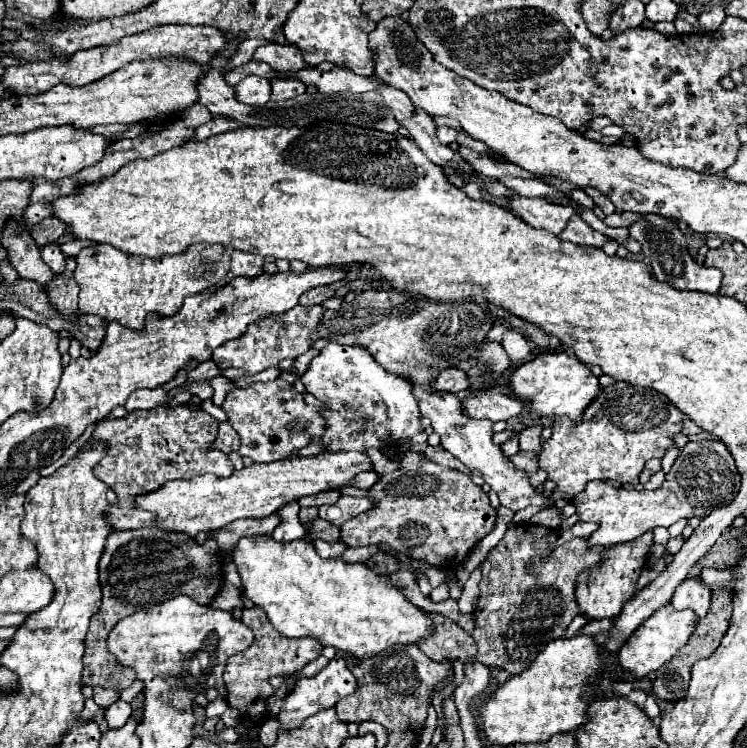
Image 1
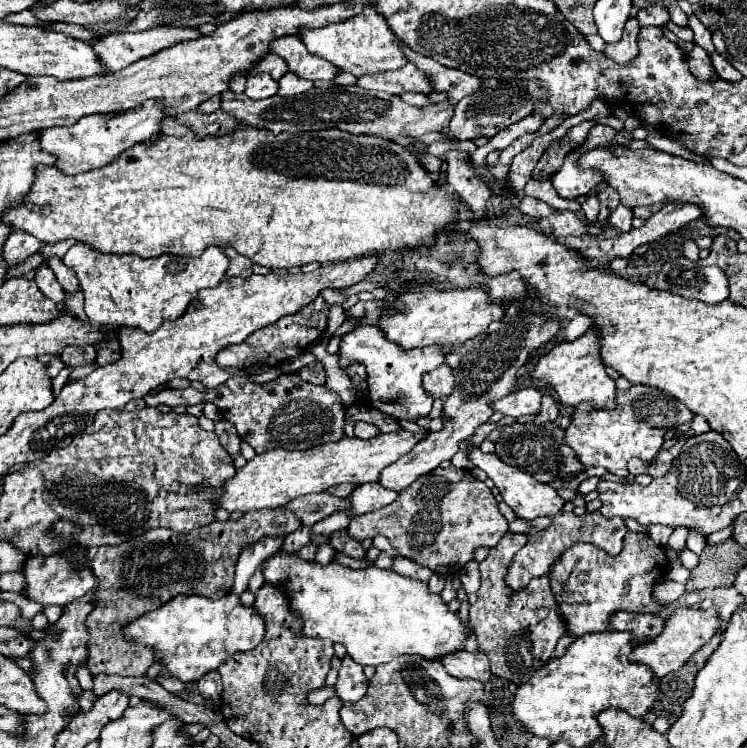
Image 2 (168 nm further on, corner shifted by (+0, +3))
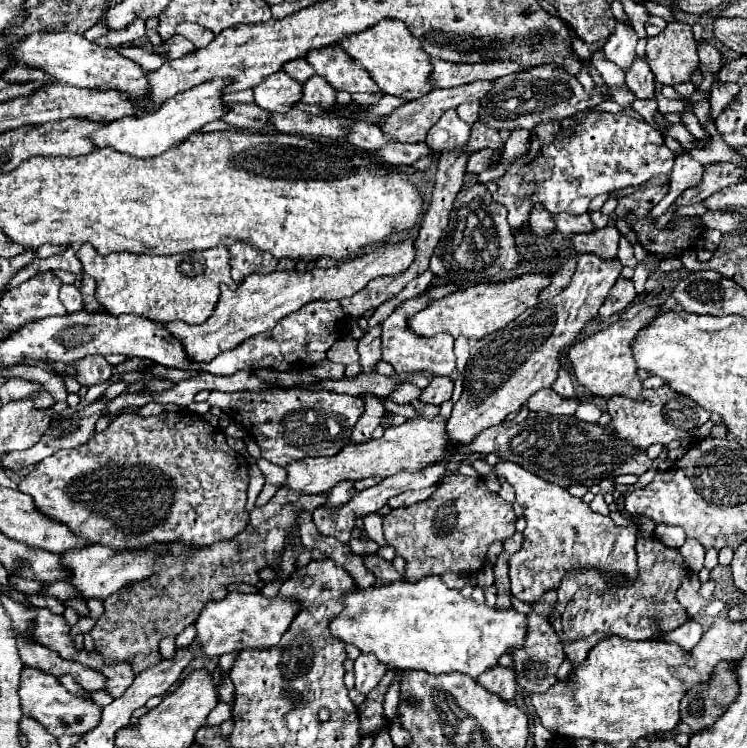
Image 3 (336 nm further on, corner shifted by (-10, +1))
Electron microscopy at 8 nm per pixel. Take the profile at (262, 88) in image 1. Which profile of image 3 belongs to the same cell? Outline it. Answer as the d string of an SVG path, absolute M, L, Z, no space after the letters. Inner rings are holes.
M285 71L265 77L253 91L255 103L271 113L287 113L303 97L303 85Z

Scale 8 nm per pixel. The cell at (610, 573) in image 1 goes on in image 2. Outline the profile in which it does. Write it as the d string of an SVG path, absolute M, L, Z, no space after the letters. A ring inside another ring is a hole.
M627 533L617 557L607 555L590 543L577 543L564 551L551 569L551 581L561 615L567 621L567 631L573 637L605 631L609 615L617 611L655 613L661 603L653 601L651 591L655 581L663 577L667 562L664 548L654 543L647 533ZM589 567L595 567L597 571L591 571Z

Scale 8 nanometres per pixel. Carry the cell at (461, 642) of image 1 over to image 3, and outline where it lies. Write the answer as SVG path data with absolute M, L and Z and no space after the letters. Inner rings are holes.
M497 665L495 669L489 669L487 673L479 675L477 683L481 687L485 687L489 693L499 695L505 701L513 701L513 697L515 697L515 687L517 687L515 673L511 669L501 667L501 665Z

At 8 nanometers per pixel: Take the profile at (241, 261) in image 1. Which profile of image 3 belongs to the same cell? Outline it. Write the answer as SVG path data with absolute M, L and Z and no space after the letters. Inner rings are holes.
M243 241L231 243L229 253L231 253L231 275L235 283L241 283L247 275L253 273L271 273L279 263L271 253L253 249Z

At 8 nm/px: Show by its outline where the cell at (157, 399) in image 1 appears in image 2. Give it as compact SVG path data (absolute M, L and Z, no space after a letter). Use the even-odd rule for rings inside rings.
M285 373L277 379L257 385L251 383L245 377L233 377L227 383L215 387L197 391L193 387L185 391L177 389L161 389L157 393L149 393L143 397L147 407L159 407L159 405L197 405L211 401L219 407L221 415L227 415L227 421L231 421L241 435L245 443L249 443L257 453L265 453L269 449L289 449L289 451L303 451L311 449L323 443L331 443L343 437L343 403L341 399L321 385L305 383L297 373Z

